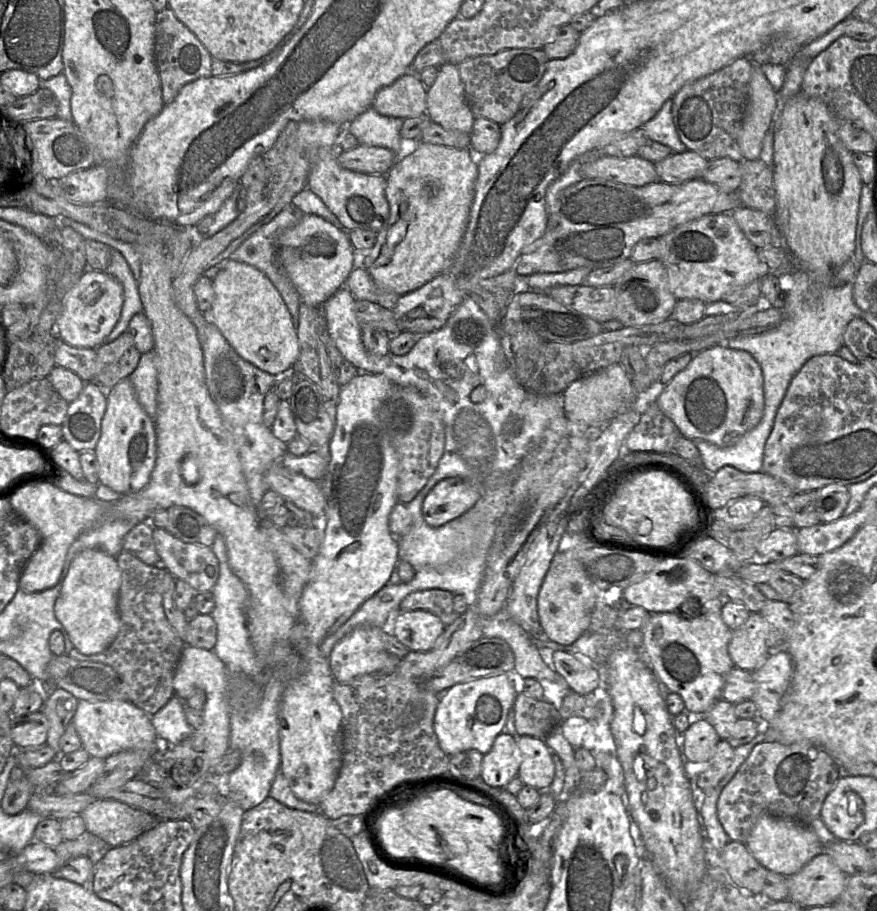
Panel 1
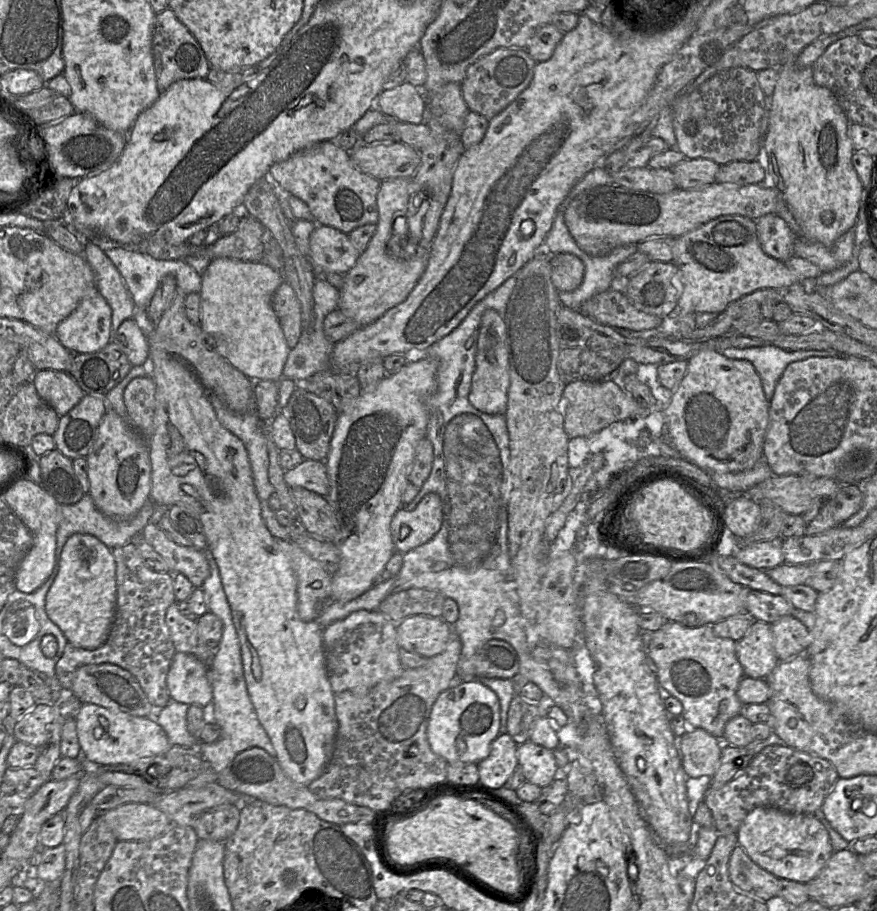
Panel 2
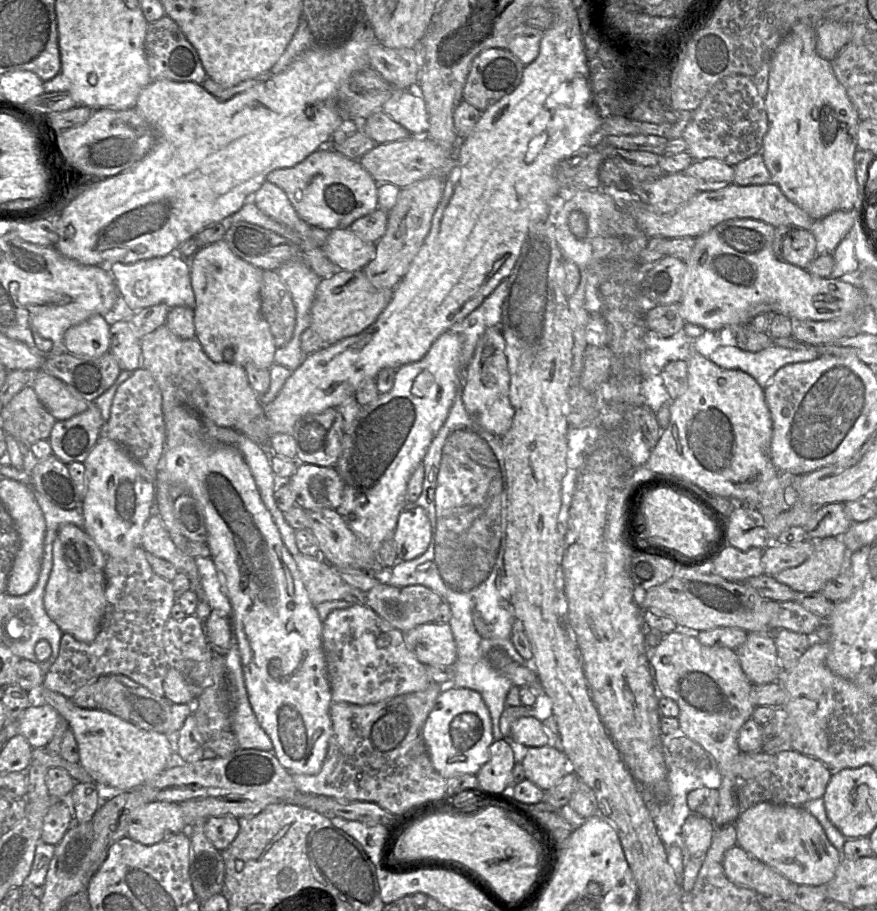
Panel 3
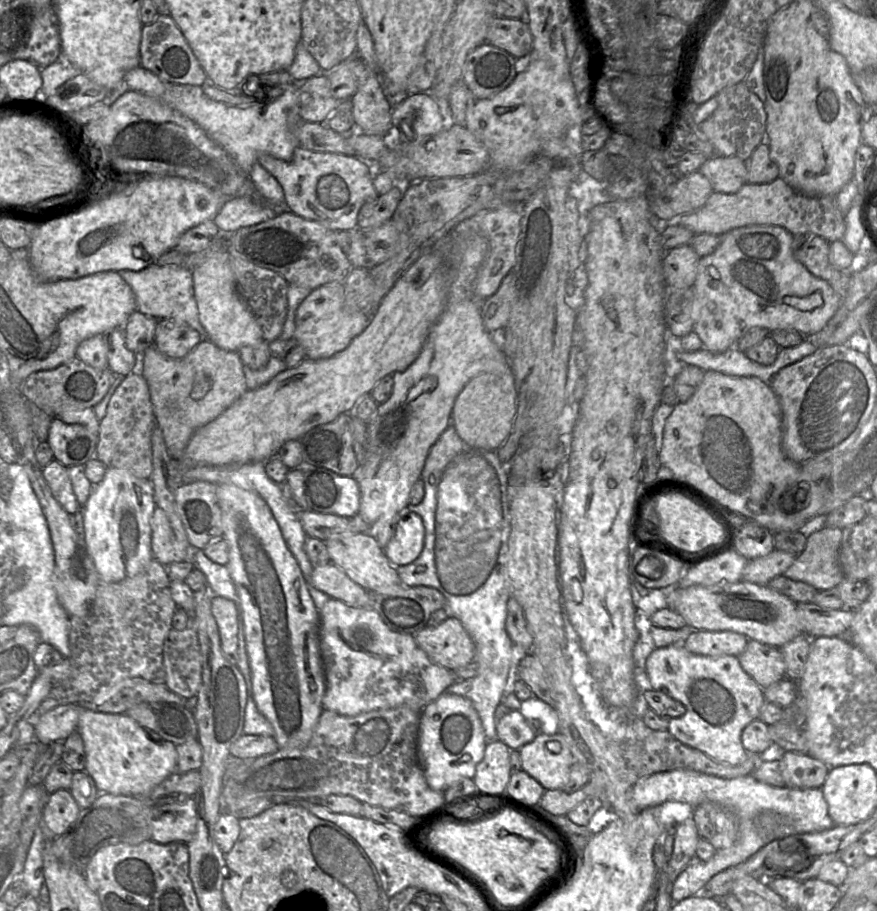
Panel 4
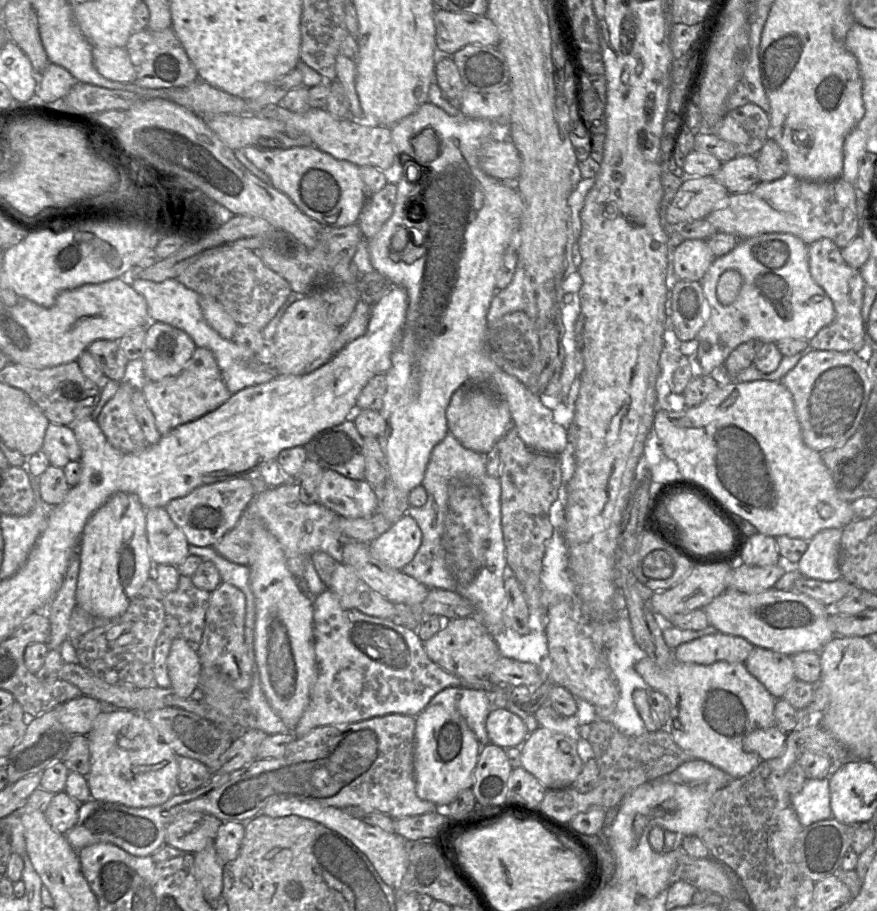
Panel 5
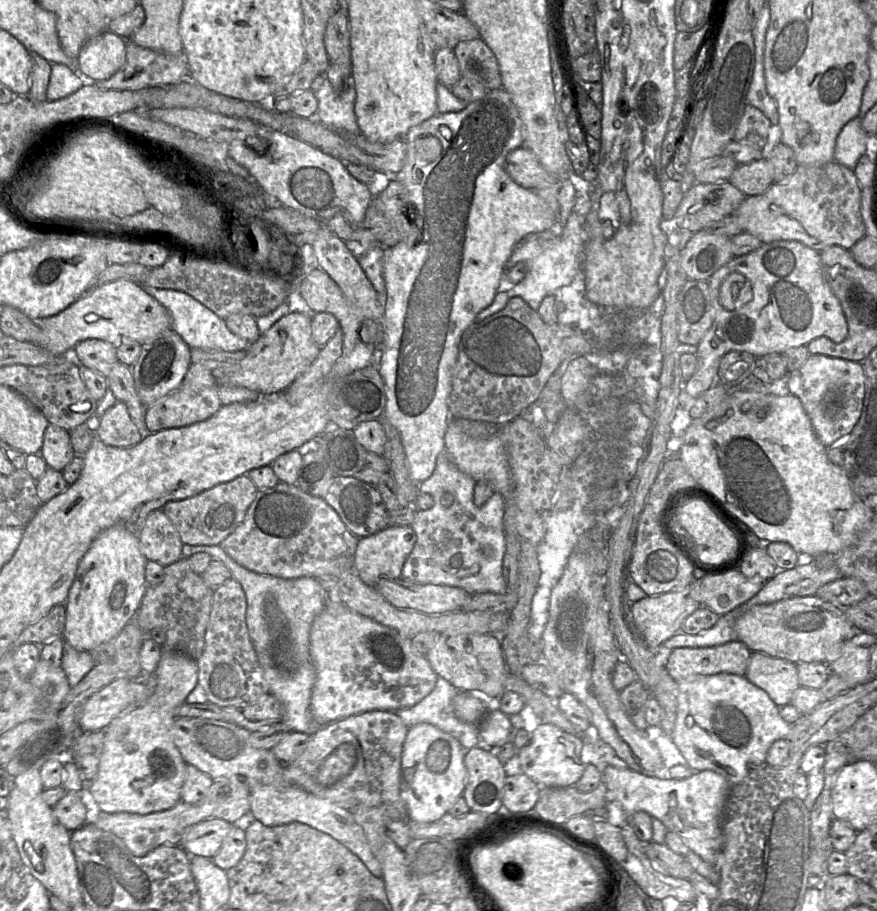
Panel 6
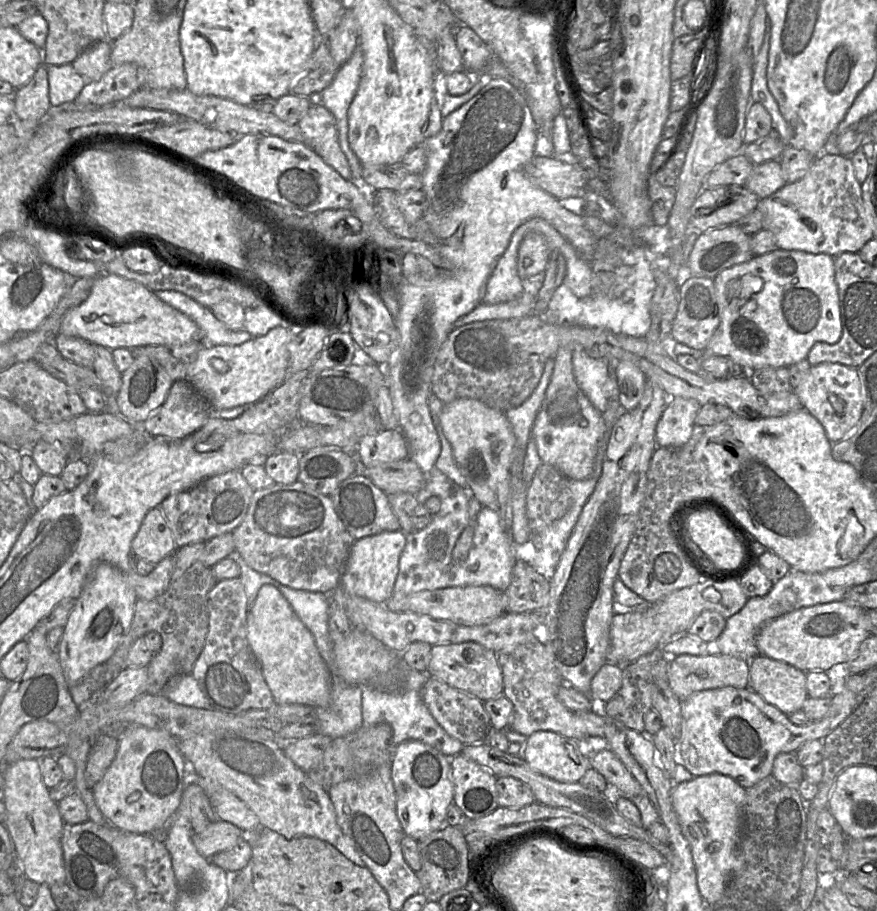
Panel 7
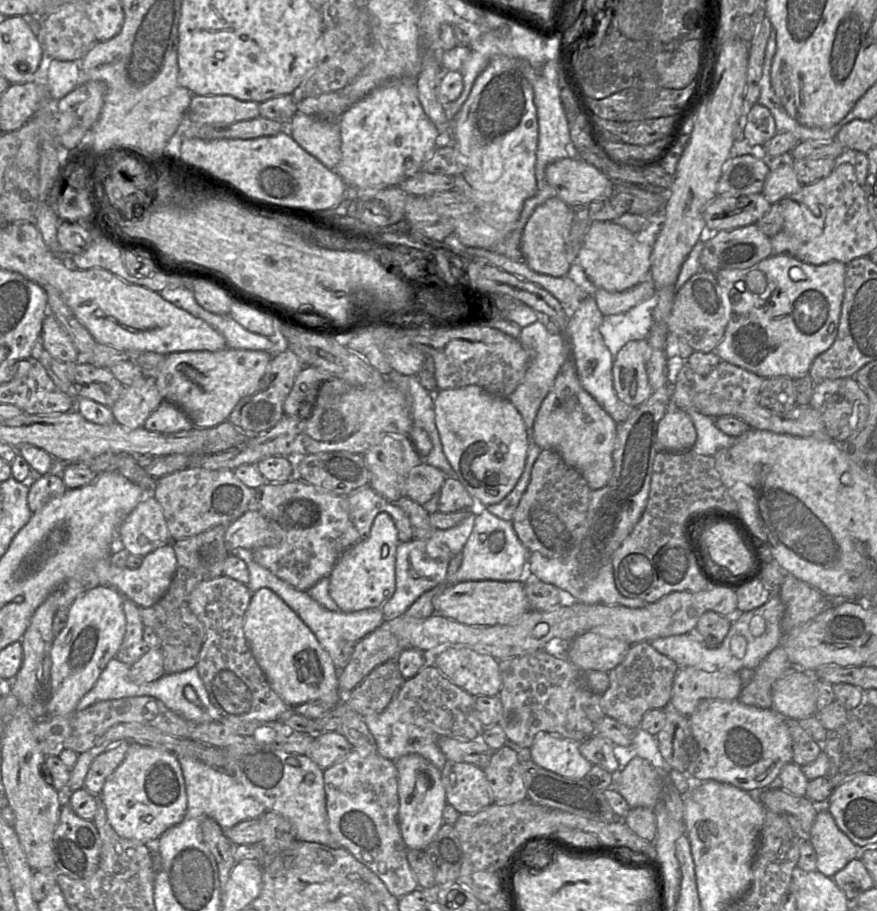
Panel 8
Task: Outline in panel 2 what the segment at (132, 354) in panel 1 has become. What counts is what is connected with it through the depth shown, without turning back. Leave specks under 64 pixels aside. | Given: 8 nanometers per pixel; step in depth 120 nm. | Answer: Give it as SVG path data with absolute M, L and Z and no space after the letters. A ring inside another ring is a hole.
M110 341L92 353L74 354L67 372L84 394L104 398L128 374L131 367L121 346Z

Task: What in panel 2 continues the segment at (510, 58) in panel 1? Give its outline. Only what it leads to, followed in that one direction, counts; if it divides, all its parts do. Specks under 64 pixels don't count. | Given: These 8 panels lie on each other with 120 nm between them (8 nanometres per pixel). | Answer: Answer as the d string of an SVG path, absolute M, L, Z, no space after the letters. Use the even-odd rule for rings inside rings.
M498 48L479 58L468 67L461 83L462 96L467 107L488 120L495 117L529 86L536 64L526 49Z

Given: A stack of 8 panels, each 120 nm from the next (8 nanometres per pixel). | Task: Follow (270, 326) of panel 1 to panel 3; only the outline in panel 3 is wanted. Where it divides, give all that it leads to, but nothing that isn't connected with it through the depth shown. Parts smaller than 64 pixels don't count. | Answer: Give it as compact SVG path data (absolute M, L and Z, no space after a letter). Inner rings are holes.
M224 239L200 248L189 263L195 296L195 337L205 354L217 363L269 369L274 364L277 348L269 324L261 313L263 271L236 256ZM225 349L234 351L231 362L224 358Z

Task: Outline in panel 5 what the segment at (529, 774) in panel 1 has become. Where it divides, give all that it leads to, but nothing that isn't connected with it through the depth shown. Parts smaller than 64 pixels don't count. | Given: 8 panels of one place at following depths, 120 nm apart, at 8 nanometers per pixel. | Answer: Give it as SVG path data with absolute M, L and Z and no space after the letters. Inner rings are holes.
M538 727L531 735L528 735L520 747L520 767L534 776L546 790L560 790L571 787L583 768L577 746L576 741L563 734Z

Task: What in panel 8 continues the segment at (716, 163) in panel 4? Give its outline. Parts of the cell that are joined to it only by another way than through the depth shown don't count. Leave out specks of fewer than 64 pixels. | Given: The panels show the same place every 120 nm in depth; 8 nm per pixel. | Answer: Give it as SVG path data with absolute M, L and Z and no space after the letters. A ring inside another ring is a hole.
M790 159L770 162L771 170L764 182L762 195L770 204L775 204L798 192L803 185L799 182Z

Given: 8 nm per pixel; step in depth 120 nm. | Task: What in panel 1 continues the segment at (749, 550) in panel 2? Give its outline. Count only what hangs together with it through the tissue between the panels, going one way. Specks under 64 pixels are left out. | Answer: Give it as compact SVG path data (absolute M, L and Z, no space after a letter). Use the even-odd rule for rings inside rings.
M775 528L757 547L757 554L767 561L782 561L799 553L794 529Z

